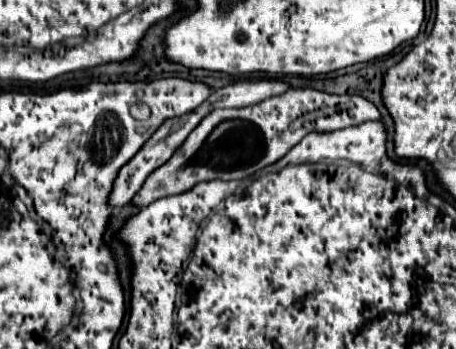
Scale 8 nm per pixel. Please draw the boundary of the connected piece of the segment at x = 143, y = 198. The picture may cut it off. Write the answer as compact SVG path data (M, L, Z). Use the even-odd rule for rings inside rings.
M312 87L290 89L282 97L270 97L258 105L242 109L216 109L214 113L210 113L206 119L200 121L200 125L186 137L186 141L174 151L174 155L164 165L160 165L146 177L142 189L134 195L132 205L142 209L156 199L190 191L200 181L210 181L210 179L230 181L230 179L250 177L252 173L284 157L284 153L310 131L334 131L350 125L360 125L366 121L378 121L380 117L382 115L376 109L376 105L360 95L332 95L316 91ZM232 119L246 121L248 125L242 143L220 145L220 149L204 149L216 127Z

